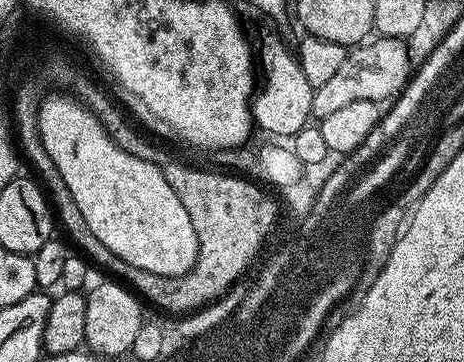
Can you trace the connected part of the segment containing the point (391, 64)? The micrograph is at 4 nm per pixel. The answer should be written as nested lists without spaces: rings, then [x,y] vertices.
[[[374,38],[362,42],[348,52],[339,68],[322,87],[313,92],[313,115],[324,117],[335,113],[335,109],[343,109],[343,105],[351,105],[351,101],[371,99],[389,101],[400,92],[411,78],[411,62],[408,57],[406,40]]]

